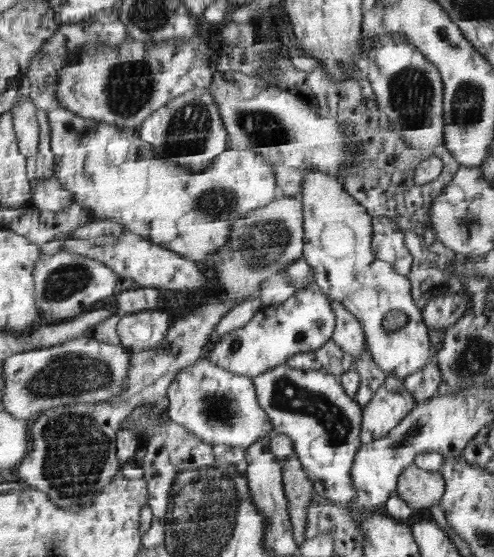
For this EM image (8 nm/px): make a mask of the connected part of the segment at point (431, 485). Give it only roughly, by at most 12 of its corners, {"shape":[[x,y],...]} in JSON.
{"shape":[[413,463],[397,493],[419,510],[442,502],[444,474]]}

